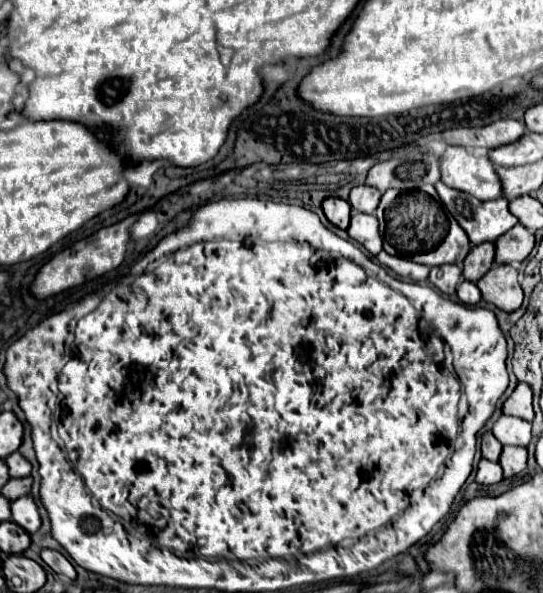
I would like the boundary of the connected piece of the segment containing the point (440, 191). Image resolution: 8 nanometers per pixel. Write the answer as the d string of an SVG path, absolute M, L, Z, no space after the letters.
M441 181L435 183L435 189L447 211L457 219L461 229L471 239L471 245L495 241L517 223L517 217L507 209L505 197L479 201L463 191L443 185Z

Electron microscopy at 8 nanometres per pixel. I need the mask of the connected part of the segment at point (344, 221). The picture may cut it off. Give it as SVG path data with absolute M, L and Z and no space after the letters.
M327 197L323 201L323 213L325 217L337 225L339 229L347 229L350 223L351 205L347 201L337 197Z

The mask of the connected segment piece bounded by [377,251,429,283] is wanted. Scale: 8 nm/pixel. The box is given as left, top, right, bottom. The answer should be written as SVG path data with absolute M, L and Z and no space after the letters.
M381 251L381 253L377 255L377 259L379 259L381 265L393 269L397 275L401 275L401 277L405 277L405 279L413 279L413 281L423 283L423 281L427 281L427 277L429 277L429 267L427 267L427 265L413 263L413 261L403 259L403 257L391 257L391 255L387 255L385 251Z

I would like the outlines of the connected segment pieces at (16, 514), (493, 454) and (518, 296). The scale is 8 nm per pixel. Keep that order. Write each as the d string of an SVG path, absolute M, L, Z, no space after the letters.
M31 495L11 501L11 521L17 523L19 527L23 527L29 535L41 527L41 517L39 517L37 505Z
M485 433L483 439L481 439L481 453L485 459L489 461L497 461L499 455L501 455L501 449L503 445L493 437L493 433Z
M493 265L483 279L477 281L481 297L487 303L511 313L521 307L523 289L519 285L517 271L511 265Z

